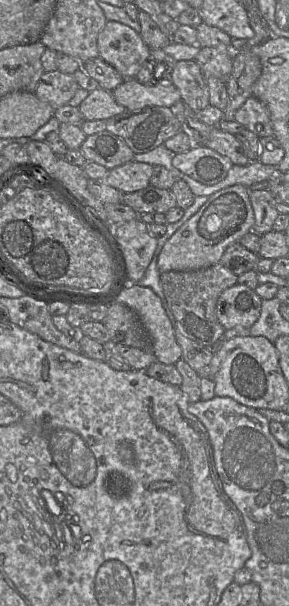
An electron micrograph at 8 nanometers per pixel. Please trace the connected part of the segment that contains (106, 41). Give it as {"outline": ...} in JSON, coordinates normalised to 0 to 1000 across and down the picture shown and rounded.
{"outline":[[[370,33],[336,63],[343,94],[394,111],[429,130],[460,130],[516,99],[519,81],[488,59],[415,36]]]}

